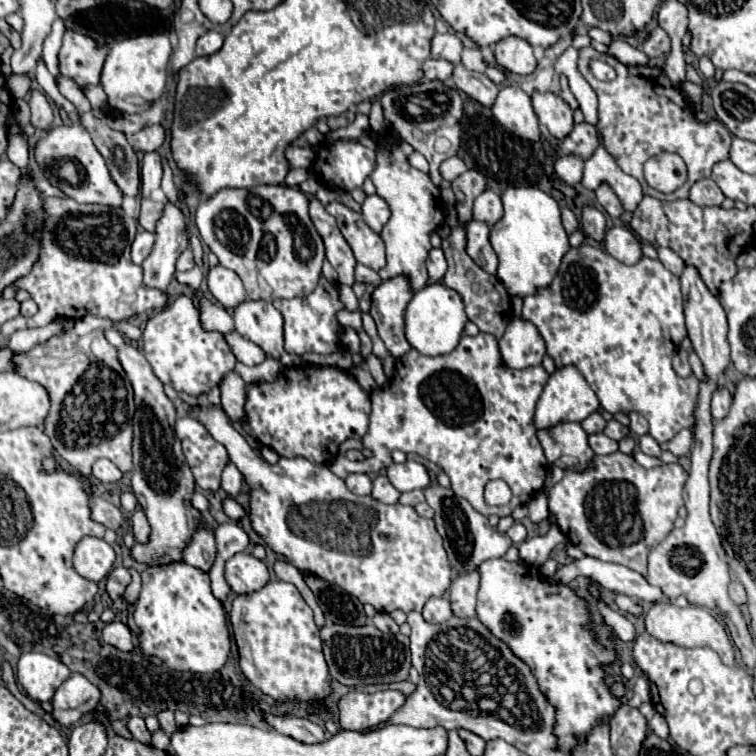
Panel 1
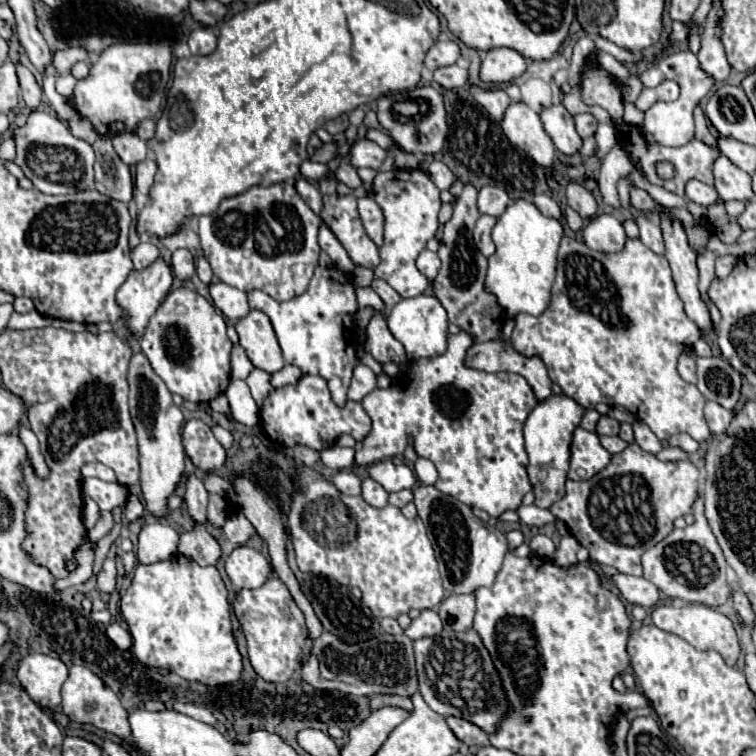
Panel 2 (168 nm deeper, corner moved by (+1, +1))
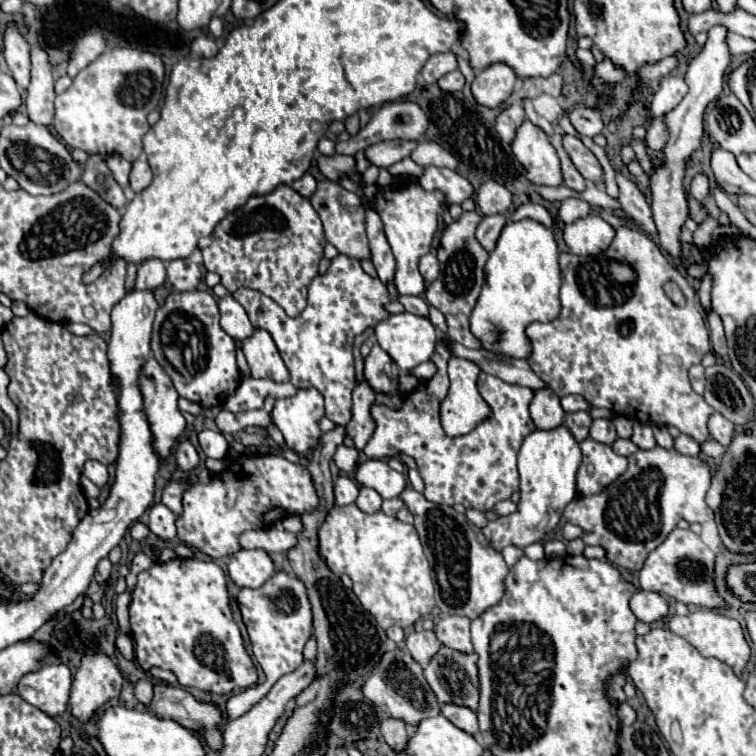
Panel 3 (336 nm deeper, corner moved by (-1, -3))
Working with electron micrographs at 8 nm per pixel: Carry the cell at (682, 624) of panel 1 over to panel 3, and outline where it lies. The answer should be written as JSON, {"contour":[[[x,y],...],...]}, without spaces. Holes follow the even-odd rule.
{"contour":[[[699,609],[699,611],[693,611],[693,613],[685,615],[685,617],[675,615],[675,617],[669,619],[669,629],[675,635],[687,639],[703,657],[715,657],[721,663],[729,665],[737,677],[741,677],[741,673],[743,673],[743,669],[745,669],[745,665],[751,657],[751,649],[749,649],[749,643],[745,641],[745,635],[743,635],[743,629],[741,629],[739,621],[729,619],[729,617],[725,617],[717,611]]]}

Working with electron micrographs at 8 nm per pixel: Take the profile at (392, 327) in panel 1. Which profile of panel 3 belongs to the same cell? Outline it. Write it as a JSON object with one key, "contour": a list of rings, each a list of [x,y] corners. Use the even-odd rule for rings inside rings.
{"contour":[[[377,345],[371,349],[371,353],[365,359],[365,369],[363,369],[365,381],[367,385],[375,391],[375,393],[399,393],[397,389],[397,377],[399,377],[399,369],[397,365],[391,361],[391,357]]]}

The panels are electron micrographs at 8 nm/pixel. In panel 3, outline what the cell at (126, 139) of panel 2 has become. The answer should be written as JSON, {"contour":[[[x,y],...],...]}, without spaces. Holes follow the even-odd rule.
{"contour":[[[113,155],[113,157],[109,157],[109,161],[107,161],[107,167],[111,169],[111,173],[113,173],[113,177],[115,177],[115,181],[119,183],[119,187],[127,187],[129,185],[129,171],[131,171],[131,163],[129,161],[125,161],[123,157],[119,157],[119,155]]]}

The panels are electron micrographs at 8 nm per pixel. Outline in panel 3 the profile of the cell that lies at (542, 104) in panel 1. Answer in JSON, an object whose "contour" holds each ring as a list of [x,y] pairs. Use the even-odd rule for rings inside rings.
{"contour":[[[565,135],[563,145],[565,145],[565,151],[569,153],[571,161],[575,163],[575,167],[579,169],[579,173],[581,173],[585,179],[589,179],[589,181],[593,181],[593,183],[603,181],[603,169],[601,169],[599,161],[595,159],[595,155],[593,155],[577,137]]]}

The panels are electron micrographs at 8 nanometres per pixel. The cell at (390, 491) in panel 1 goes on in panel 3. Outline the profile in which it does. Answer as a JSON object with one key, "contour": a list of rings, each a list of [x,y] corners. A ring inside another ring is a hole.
{"contour":[[[361,487],[361,489],[359,489],[359,497],[357,497],[355,505],[357,505],[361,511],[365,511],[365,513],[375,513],[375,511],[381,509],[381,503],[383,503],[383,499],[381,499],[381,495],[379,495],[375,489],[369,489],[369,487]]]}

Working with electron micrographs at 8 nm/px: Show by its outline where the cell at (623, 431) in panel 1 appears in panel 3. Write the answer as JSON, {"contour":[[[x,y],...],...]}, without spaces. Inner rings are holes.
{"contour":[[[593,419],[591,427],[589,427],[589,437],[599,443],[613,445],[613,441],[617,439],[617,431],[609,419]]]}

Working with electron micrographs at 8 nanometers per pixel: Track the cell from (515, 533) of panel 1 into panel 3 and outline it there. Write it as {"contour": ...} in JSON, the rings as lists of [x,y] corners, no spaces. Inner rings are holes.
{"contour":[[[509,545],[509,547],[503,549],[503,559],[505,559],[507,567],[513,567],[519,561],[519,557],[523,557],[523,551],[521,549],[517,549],[513,545]]]}

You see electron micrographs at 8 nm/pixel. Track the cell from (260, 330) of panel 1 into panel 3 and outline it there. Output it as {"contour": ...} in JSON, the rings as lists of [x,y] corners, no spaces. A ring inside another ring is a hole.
{"contour":[[[255,331],[249,339],[241,343],[245,359],[251,367],[251,377],[289,381],[291,375],[275,347],[275,341],[267,331]]]}

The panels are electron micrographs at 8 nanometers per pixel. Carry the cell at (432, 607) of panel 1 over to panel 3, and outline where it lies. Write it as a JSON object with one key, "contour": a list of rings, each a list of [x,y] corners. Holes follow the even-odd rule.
{"contour":[[[413,631],[413,633],[409,633],[407,639],[405,639],[405,647],[407,647],[409,655],[411,655],[421,667],[425,667],[425,665],[431,661],[431,657],[439,651],[441,643],[439,643],[439,639],[435,637],[433,631]]]}

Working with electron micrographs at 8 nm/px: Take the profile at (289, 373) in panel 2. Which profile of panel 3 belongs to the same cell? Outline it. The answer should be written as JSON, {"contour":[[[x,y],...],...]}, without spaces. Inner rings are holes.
{"contour":[[[243,379],[237,391],[225,401],[225,409],[231,413],[243,413],[243,411],[253,411],[253,409],[263,409],[263,401],[267,395],[273,399],[281,397],[291,397],[295,395],[297,389],[291,383],[277,383],[271,379]]]}

